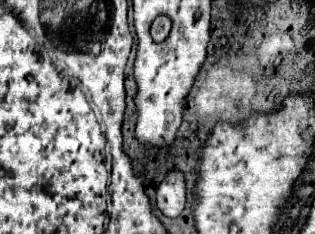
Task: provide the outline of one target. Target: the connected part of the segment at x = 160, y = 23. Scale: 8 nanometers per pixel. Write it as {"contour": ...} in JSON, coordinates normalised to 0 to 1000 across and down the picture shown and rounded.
{"contour":[[[502,68],[502,77],[483,94],[483,128],[476,128],[483,171],[489,171],[489,179],[514,179],[514,171],[540,145],[540,111],[546,111],[546,94],[540,94],[527,68]]]}

